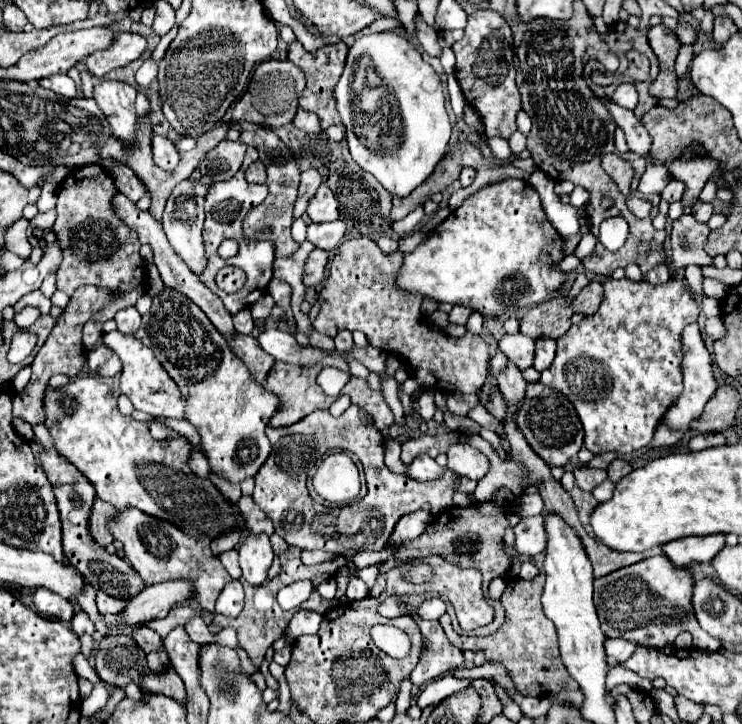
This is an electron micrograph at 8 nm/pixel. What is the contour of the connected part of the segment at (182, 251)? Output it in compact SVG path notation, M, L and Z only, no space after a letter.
M187 178L187 180L183 180L183 182L179 182L175 186L175 190L171 192L171 196L167 198L167 206L165 206L161 224L163 224L163 230L165 230L171 246L175 248L175 252L185 260L185 264L195 274L201 274L203 272L203 266L205 266L203 240L201 240L201 230L203 230L205 214L203 214L203 198L199 198L195 194L193 184L195 184L195 180L193 178Z

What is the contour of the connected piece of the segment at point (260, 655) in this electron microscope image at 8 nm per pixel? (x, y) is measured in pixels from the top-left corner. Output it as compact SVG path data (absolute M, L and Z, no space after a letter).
M241 580L241 582L245 588L245 596L247 596L243 612L235 618L227 618L227 616L217 614L213 622L223 628L227 628L227 626L235 628L241 648L247 650L253 664L259 666L265 660L267 648L285 634L285 628L293 616L293 610L285 612L279 608L277 602L273 604L271 610L265 610L265 612L255 610L255 606L253 606L255 588L249 586L245 580Z

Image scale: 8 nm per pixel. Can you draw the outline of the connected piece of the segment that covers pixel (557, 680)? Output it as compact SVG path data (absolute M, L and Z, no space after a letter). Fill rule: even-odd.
M539 572L533 580L513 578L507 584L507 590L501 596L501 602L507 610L505 624L491 636L459 636L453 626L449 614L439 618L447 638L461 650L483 650L487 660L499 660L509 676L513 678L517 690L523 696L545 696L549 692L561 690L579 690L577 682L567 674L559 648L557 648L557 632L553 622L543 614L541 608L541 592L543 592L543 572Z

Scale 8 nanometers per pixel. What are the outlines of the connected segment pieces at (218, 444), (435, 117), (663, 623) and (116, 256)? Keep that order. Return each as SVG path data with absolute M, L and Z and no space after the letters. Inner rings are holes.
M165 286L163 292L153 298L153 306L143 314L135 336L155 352L157 360L179 384L189 408L187 420L201 434L211 470L229 482L255 476L271 454L265 428L279 406L279 398L253 382L249 368L235 356L231 346L227 346L227 340L203 310L177 290Z
M373 32L373 34L365 34L361 38L357 38L351 48L349 48L349 54L347 54L347 62L345 62L345 70L335 86L335 102L337 102L337 110L339 110L339 116L341 116L341 122L347 130L347 144L349 144L349 152L353 156L353 160L369 174L373 174L379 184L391 192L391 194L397 194L397 196L407 196L409 192L413 192L419 184L423 184L435 170L437 162L443 158L445 154L445 148L449 144L449 138L451 138L451 120L449 120L449 114L447 114L447 108L445 108L445 94L443 94L443 86L441 86L441 78L433 72L431 64L427 64L423 58L421 58L421 52L413 46L413 42L409 38L405 38L403 34L399 32Z
M657 554L653 558L647 558L645 562L627 566L623 570L617 570L615 574L607 574L603 578L595 580L595 608L601 620L601 630L607 638L623 638L641 646L655 646L663 648L667 644L673 644L679 632L687 630L693 634L693 644L695 648L717 651L721 648L721 643L717 638L711 638L707 632L701 630L699 622L695 620L693 606L691 606L691 590L693 590L693 578L687 568L677 568L673 566L663 554Z
M97 164L73 170L61 184L55 234L59 234L63 262L57 270L57 290L71 296L79 286L93 284L111 292L123 292L127 306L135 306L137 298L145 294L145 264L139 256L141 242L137 234L113 214L111 198L115 192L111 176Z

